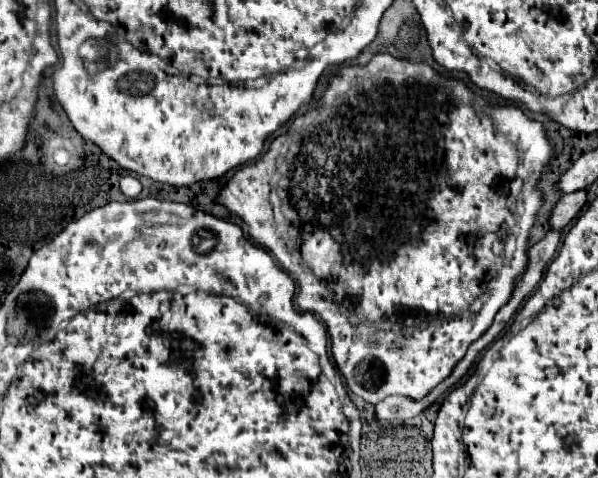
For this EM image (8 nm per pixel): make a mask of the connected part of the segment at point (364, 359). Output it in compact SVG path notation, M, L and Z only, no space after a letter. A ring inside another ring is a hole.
M376 54L376 56L374 56L374 58L372 58L372 60L370 60L370 62L368 62L368 66L362 66L362 68L360 68L360 66L342 66L342 68L338 68L338 70L336 70L336 72L334 72L334 74L332 74L332 76L336 76L336 90L338 90L338 88L346 88L346 90L340 90L340 92L338 92L338 94L336 94L336 92L334 92L334 88L330 88L330 90L328 90L328 94L324 94L324 96L322 96L322 98L320 98L320 100L318 100L318 102L316 102L316 106L314 106L314 110L308 110L308 112L306 112L306 114L308 114L308 116L306 116L306 114L302 114L302 116L298 116L298 118L294 118L294 122L292 122L292 124L290 124L290 130L288 130L288 132L286 132L286 134L284 134L284 136L280 136L280 148L282 148L282 150L280 150L280 154L278 154L278 150L276 150L276 148L274 148L274 146L272 146L272 148L270 148L270 150L268 150L268 154L264 154L264 156L262 156L262 158L258 158L258 160L256 160L256 162L254 162L254 164L250 164L250 166L244 166L244 168L240 168L240 170L236 170L236 174L234 174L234 176L232 176L232 178L230 178L230 180L228 180L228 182L226 182L226 186L224 186L224 188L222 188L222 190L220 190L220 194L218 194L218 196L216 196L216 202L218 202L218 204L222 204L222 206L226 206L226 208L228 208L228 210L230 210L230 212L234 212L234 214L236 214L236 216L240 216L240 218L242 218L242 220L244 220L244 222L246 222L246 224L248 224L248 234L250 234L250 236L252 236L252 240L254 240L254 242L256 242L256 244L260 244L260 246L262 246L262 248L266 248L266 250L268 250L268 252L272 252L272 254L274 254L274 256L276 256L276 260L278 260L278 262L280 262L280 264L282 264L282 266L280 266L280 268L286 268L286 270L288 270L288 272L290 272L290 270L294 270L294 262L300 262L300 264L304 264L304 266L306 266L306 268L310 268L310 270L304 270L304 266L298 266L298 268L296 268L296 270L294 270L294 272L292 272L292 278L294 278L294 282L296 282L296 286L298 286L298 296L296 296L296 304L298 304L298 308L300 308L300 310L302 310L302 312L310 312L310 314L316 314L316 316L318 316L318 318L322 318L322 320L324 320L324 324L326 324L326 328L327 328L327 329L326 329L326 331L327 331L327 334L328 334L328 336L329 336L329 338L330 338L330 340L331 340L331 344L332 344L332 348L331 348L331 351L332 351L332 356L334 356L334 362L336 362L336 366L338 366L338 370L340 370L340 372L342 372L342 376L344 376L344 378L346 378L346 386L348 386L348 390L352 390L352 392L354 392L354 394L356 394L356 396L358 396L358 398L362 398L362 400L364 400L364 402L368 402L368 404L378 404L378 402L382 402L382 400L384 400L384 398L386 398L386 396L394 396L394 394L398 394L398 396L406 396L406 398L412 398L412 400L422 400L422 398L424 398L424 396L428 396L428 394L430 394L430 392L432 392L432 388L434 388L434 386L438 386L438 384L440 384L440 382L442 382L442 380L446 380L446 378L448 378L448 376L450 376L450 374L452 374L452 370L454 370L454 366L456 366L456 364L458 364L458 362L460 362L460 360L462 360L462 358L464 358L464 354L466 354L466 350L468 350L468 348L470 348L470 344L472 344L472 342L476 342L476 340L478 340L478 338L480 338L480 334L484 334L484 332L486 332L486 330L488 330L488 328L490 328L490 326L492 326L492 320L494 320L494 316L496 316L496 312L498 312L498 310L500 310L500 308L502 308L502 306L504 306L504 304L506 304L506 302L508 302L508 300L510 300L510 296L512 296L512 292L514 292L514 290L516 290L516 284L518 284L518 282L520 282L520 278L522 278L522 274L524 274L524 270L526 270L526 266L528 266L528 236L530 236L530 230L532 230L532 228L534 228L534 226L536 226L536 222L538 222L538 212L540 212L540 208L542 208L542 202L544 202L544 192L542 192L542 190L540 190L540 188L538 188L538 182L540 182L540 178L542 178L542 174L544 174L544 170L546 170L546 168L548 168L548 164L550 164L550 162L552 162L552 158L554 158L554 150L556 150L556 148L554 148L554 144L552 144L552 140L550 140L550 136L548 136L548 132L546 132L546 126L544 126L544 124L542 124L542 122L538 122L538 120L532 120L532 118L528 118L528 116L526 116L526 114L524 114L524 112L522 112L522 110L520 110L520 108L516 108L516 106L494 106L494 108L492 108L492 110L490 110L490 114L482 114L482 112L476 112L476 110L474 110L474 108L472 108L472 106L470 106L470 104L460 104L460 102L456 102L456 100L454 100L454 98L452 98L452 92L450 92L450 96L448 96L448 94L446 94L446 80L448 80L448 84L450 84L450 78L444 78L444 76L436 76L436 80L434 80L434 70L432 70L432 68L430 68L430 66L428 66L428 64L424 64L424 62L418 62L418 64L416 64L416 76L420 76L420 78L416 78L416 76L408 76L408 74L410 74L410 72L412 72L412 70L408 70L408 64L414 64L414 62L410 62L410 60L406 60L406 58L402 58L402 60L400 60L400 58L394 58L394 56L390 56L390 54ZM316 112L330 112L330 120L328 120L328 118L326 118L326 116L322 116L322 114L316 114ZM326 122L328 122L328 124L330 124L330 134L326 134L326 132L322 132L322 130L326 130L326 128L322 128L322 126L324 126L324 124L326 124ZM324 134L326 134L326 136L330 136L330 148L328 148L328 152L326 152L326 150L324 150L324 148L318 148L318 140L322 140L322 138L320 138L320 136L324 136ZM274 172L280 172L280 174L282 174L282 182L284 182L284 184L282 184L282 182L280 182L280 184L278 184L278 196L280 196L280 214L282 214L282 218L276 218L276 214L274 214L274 208L272 208L272 206L270 206L270 202L268 202L268 194L270 194L270 180L272 180L272 176L274 176ZM512 191L515 191L515 192L519 192L519 193L521 193L521 192L522 192L522 198L524 198L524 212L523 212L523 213L522 213L522 214L519 214L519 215L518 215L518 206L516 206L516 198L514 198L514 196L512 196ZM514 230L515 230L515 237L516 237L516 250L514 250L514 252L512 252L512 254L506 254L506 244L508 244L508 242L512 242L512 240L510 240L510 236L512 236L512 234L514 234ZM318 242L326 242L326 244L328 244L328 246L330 246L330 242L332 242L332 244L334 244L334 242L338 242L338 250L336 250L336 252L332 252L332 254L330 254L330 252L328 252L328 254L326 254L326 250L324 250L324 252L322 252L322 254L320 254L320 252L318 252L318 250L316 250L316 252L314 252L314 254L312 254L312 252L310 252L310 250L312 250L312 244L316 244L316 246L314 246L314 248L320 248L320 246L318 246ZM314 266L318 266L318 268L322 268L322 266L324 266L324 268L328 268L328 270L330 270L330 272L328 272L328 274L326 274L326 272L318 272L318 270L314 270L314 272L312 272L312 268L314 268Z

